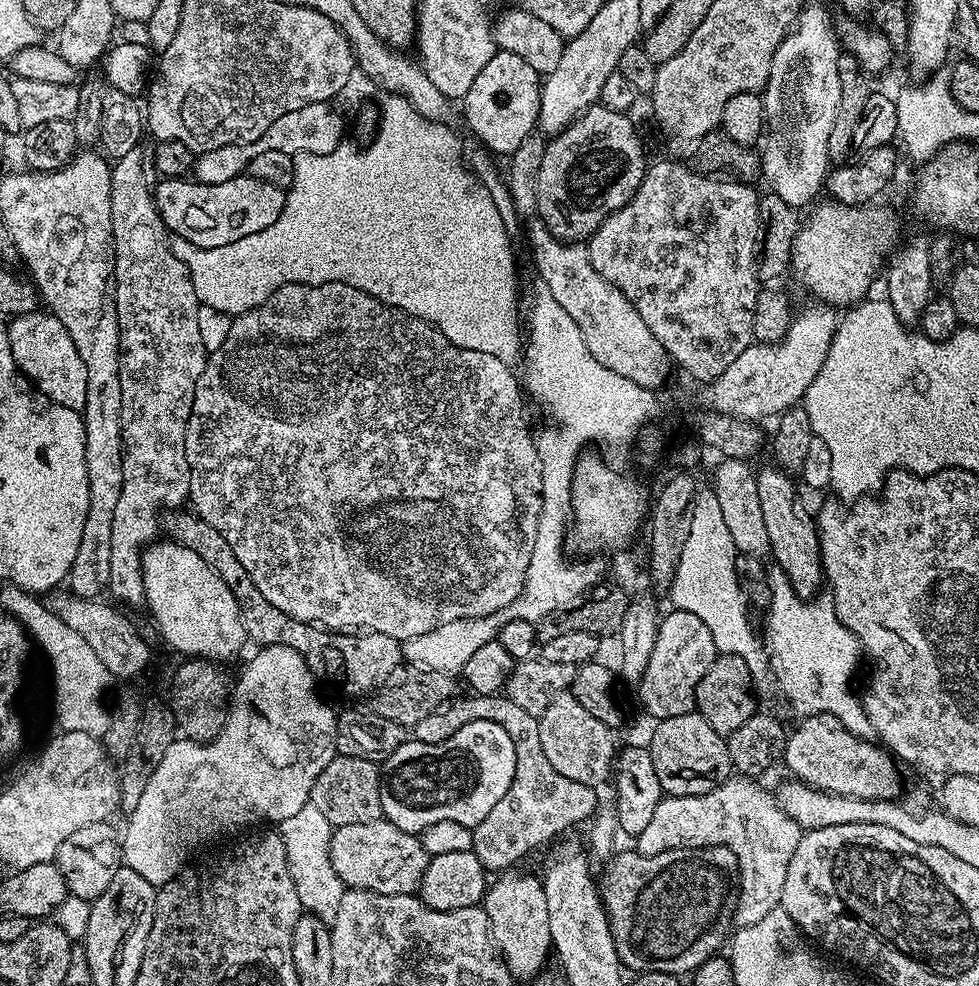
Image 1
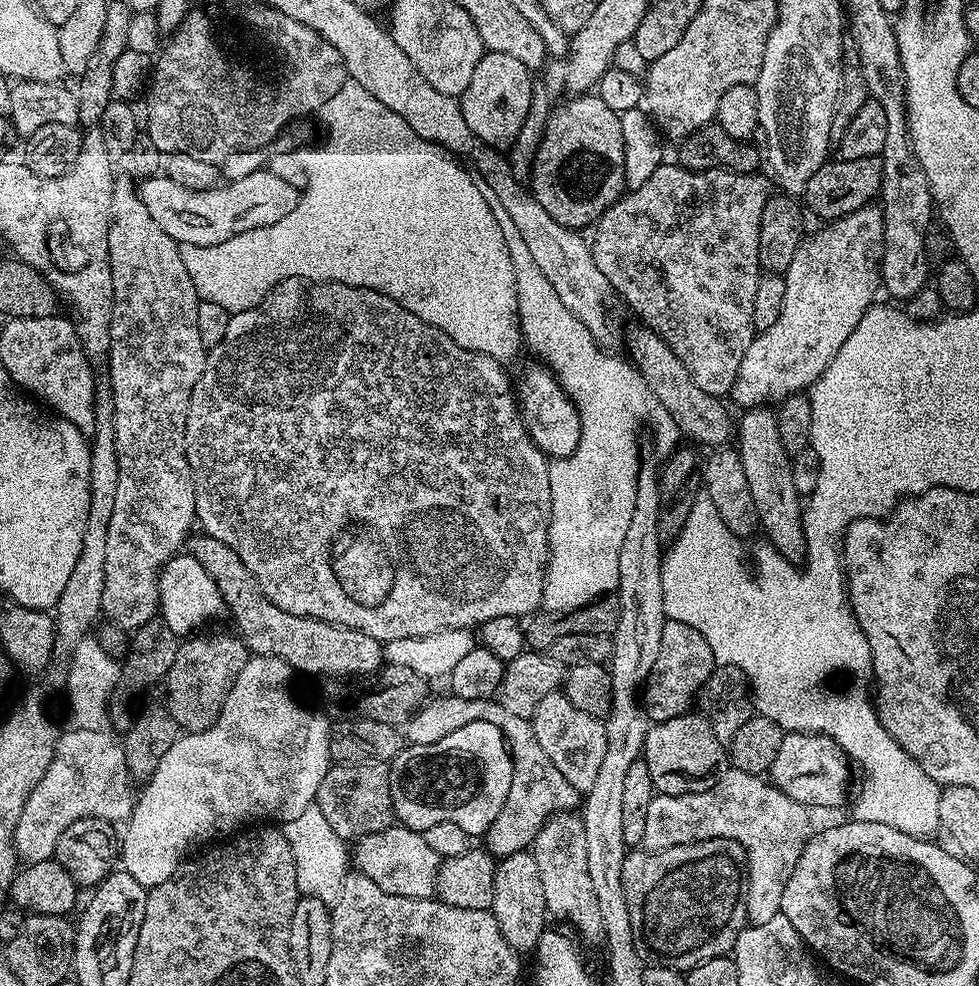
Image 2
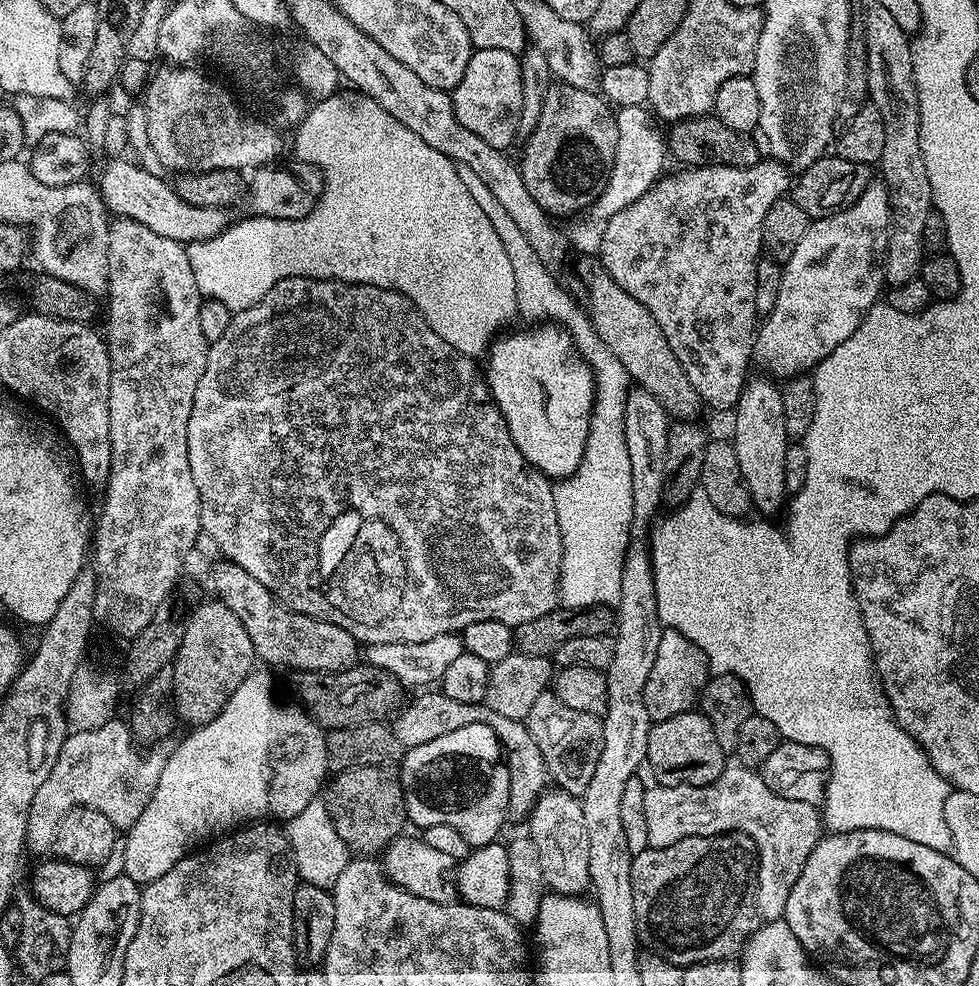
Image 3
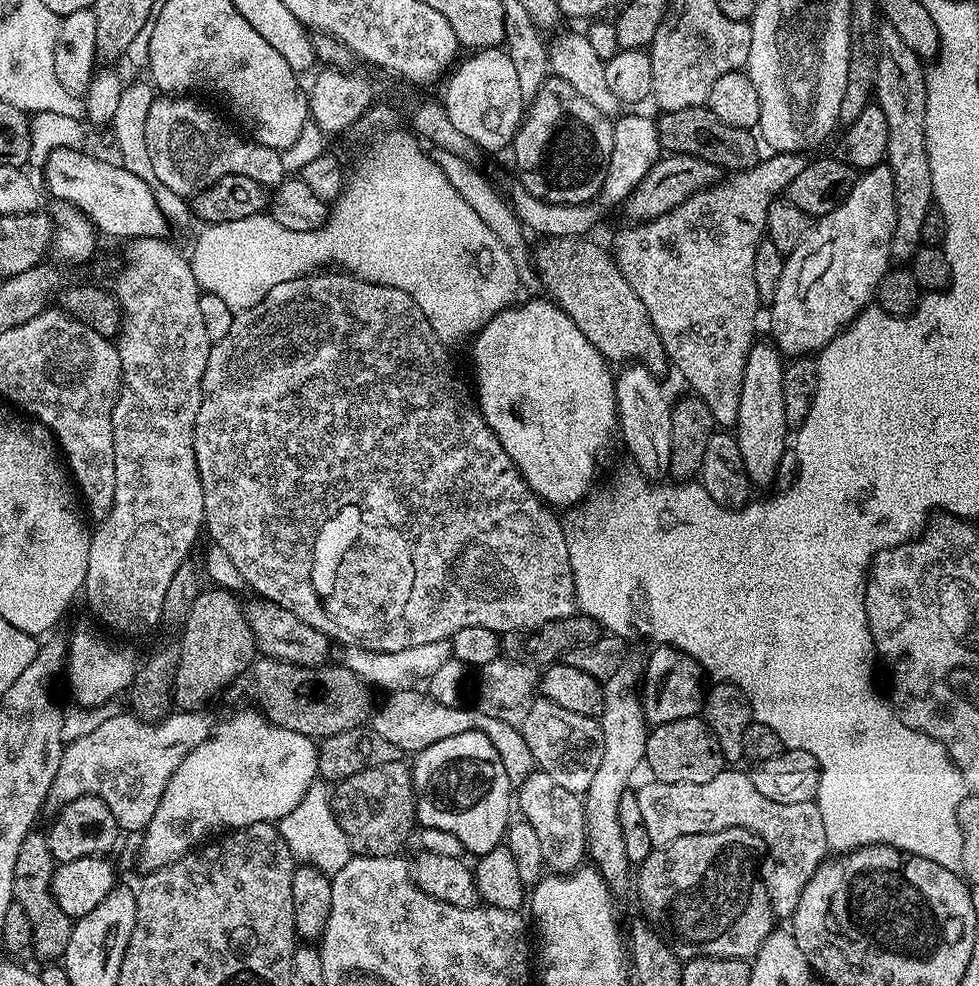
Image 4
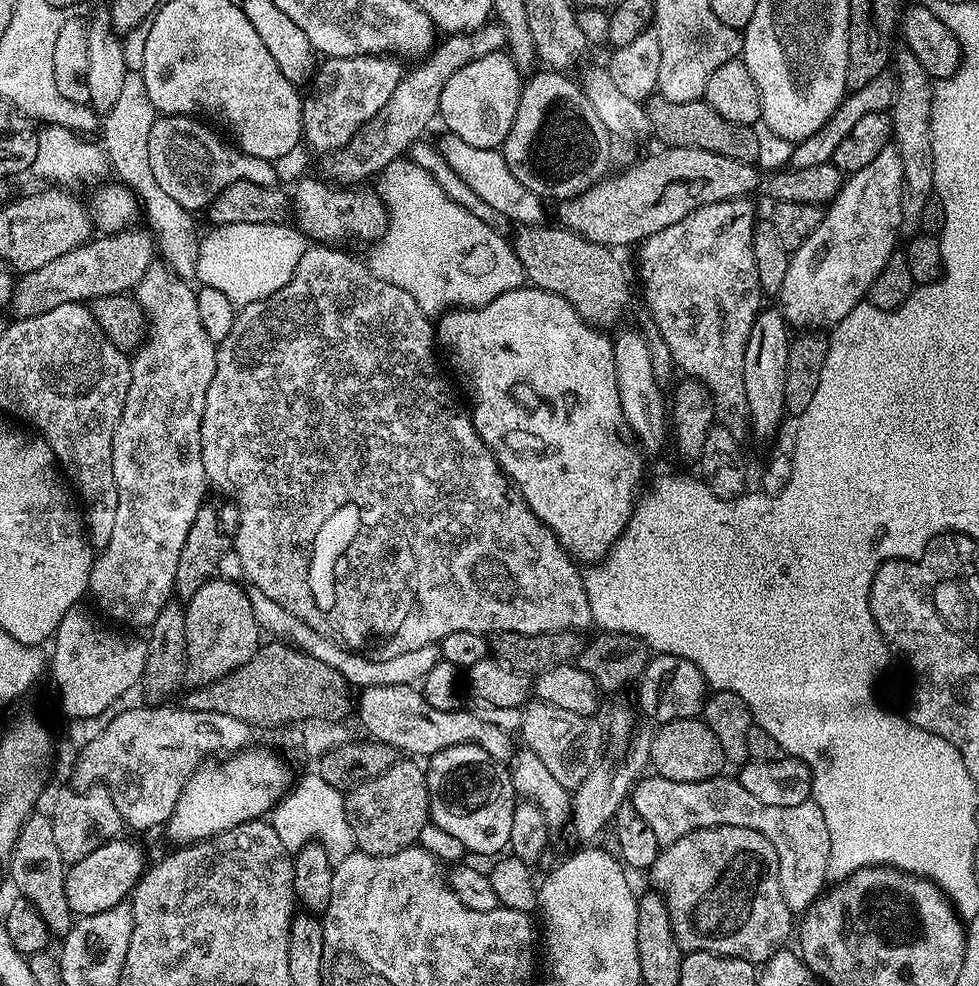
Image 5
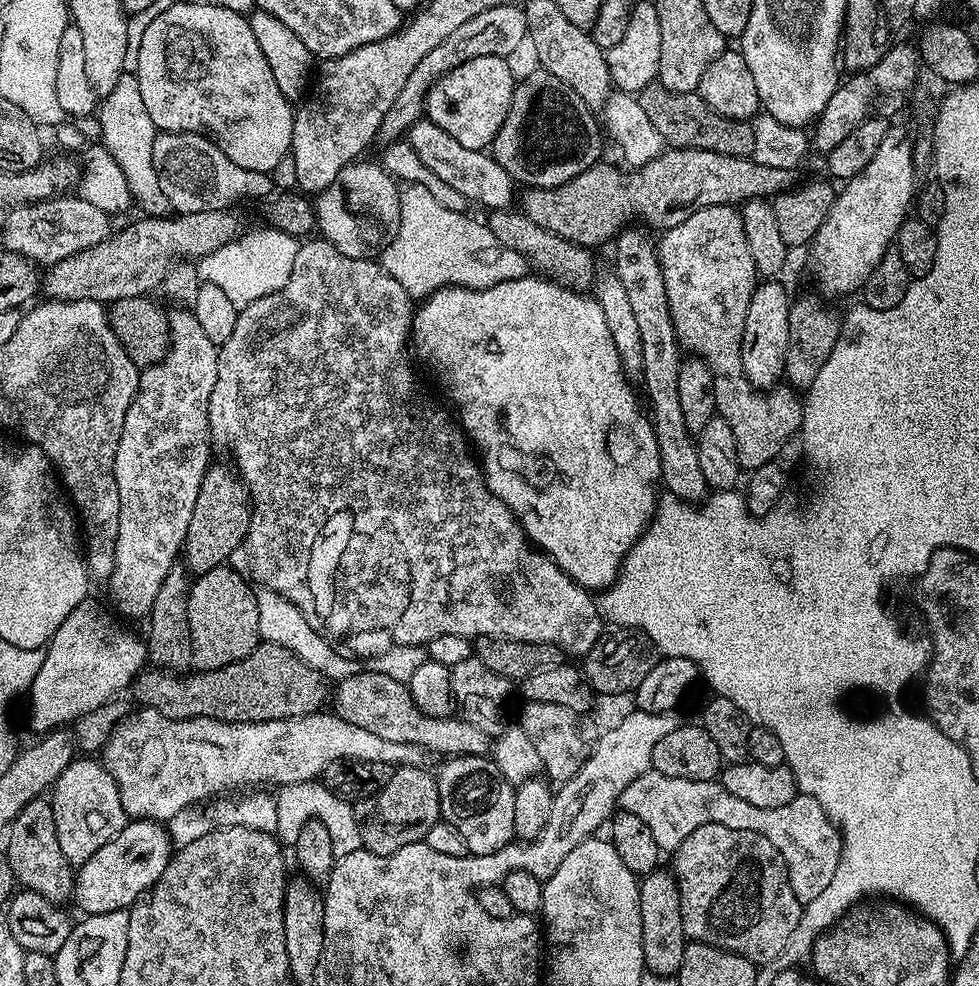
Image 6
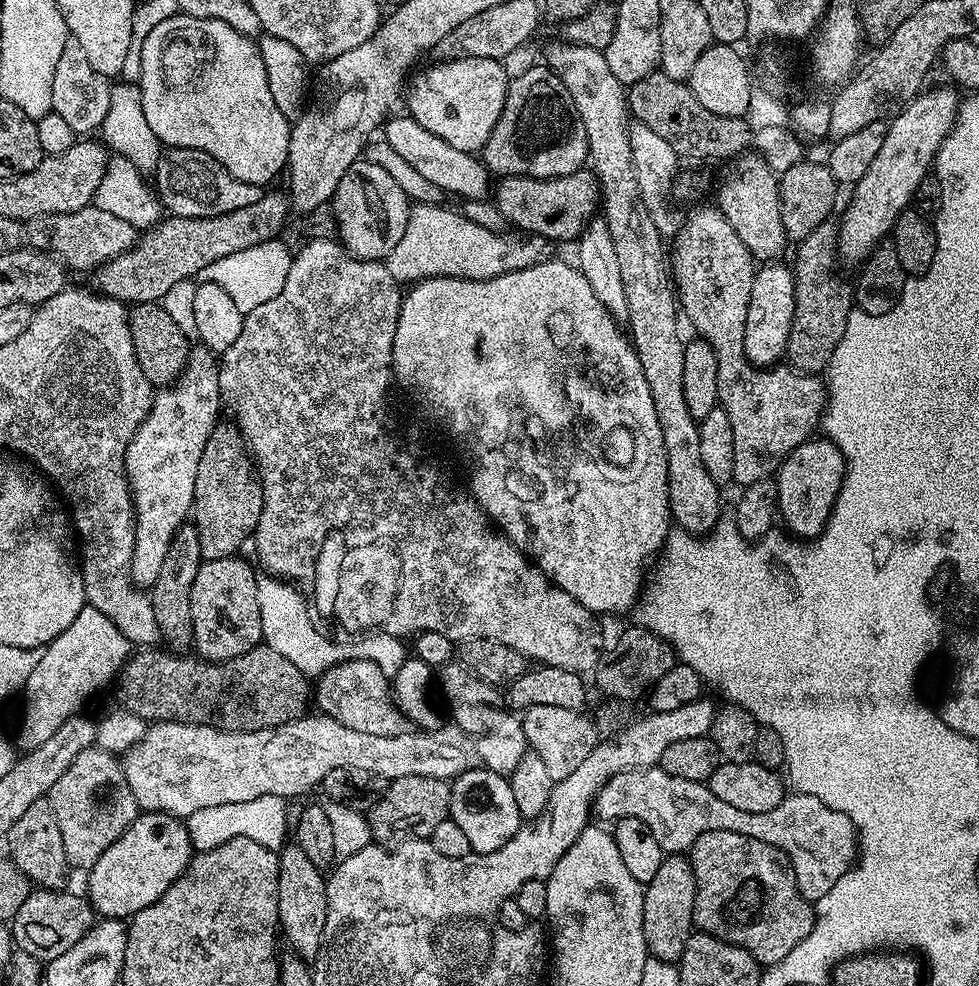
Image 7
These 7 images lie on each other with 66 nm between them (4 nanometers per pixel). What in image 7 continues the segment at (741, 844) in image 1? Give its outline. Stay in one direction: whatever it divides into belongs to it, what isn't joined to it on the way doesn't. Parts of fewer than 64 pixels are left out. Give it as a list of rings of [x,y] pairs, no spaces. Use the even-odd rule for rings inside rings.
[[[659,766],[635,768],[607,780],[596,796],[594,812],[597,817],[600,815],[602,819],[609,822],[622,818],[642,818],[642,822],[650,826],[654,838],[658,838],[658,846],[662,846],[665,854],[687,853],[695,840],[709,828],[725,828],[734,830],[738,834],[746,834],[750,838],[758,838],[787,854],[792,863],[792,869],[796,872],[798,890],[809,902],[821,900],[823,896],[830,894],[831,888],[851,870],[858,860],[858,833],[854,822],[850,822],[846,814],[826,806],[826,802],[818,802],[818,798],[788,794],[785,795],[781,804],[774,806],[774,810],[766,810],[766,814],[750,814],[750,810],[737,810],[735,806],[722,802],[722,798],[717,798],[708,789],[707,783],[674,778],[674,774],[670,774]]]

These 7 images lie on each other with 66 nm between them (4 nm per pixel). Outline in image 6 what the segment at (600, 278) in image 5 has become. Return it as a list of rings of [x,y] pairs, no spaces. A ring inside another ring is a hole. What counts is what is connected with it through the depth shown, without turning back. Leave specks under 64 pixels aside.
[[[494,209],[487,213],[486,223],[488,229],[502,242],[502,246],[510,246],[510,250],[518,250],[528,259],[529,265],[537,273],[543,274],[548,278],[555,278],[566,288],[584,290],[593,283],[594,271],[592,272],[593,253],[580,244],[570,242],[558,234],[550,234],[542,230],[530,218],[526,218],[524,213],[519,210]]]

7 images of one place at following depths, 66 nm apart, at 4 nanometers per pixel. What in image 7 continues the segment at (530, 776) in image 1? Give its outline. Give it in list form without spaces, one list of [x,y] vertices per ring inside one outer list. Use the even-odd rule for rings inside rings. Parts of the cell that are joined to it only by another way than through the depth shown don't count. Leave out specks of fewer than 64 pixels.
[[[341,659],[330,670],[326,670],[315,681],[314,684],[314,704],[321,713],[334,722],[340,722],[342,726],[348,726],[350,730],[358,730],[362,734],[382,734],[383,736],[393,736],[409,731],[410,725],[404,711],[396,705],[394,699],[394,688],[390,683],[389,673],[375,659],[373,660],[348,660]]]

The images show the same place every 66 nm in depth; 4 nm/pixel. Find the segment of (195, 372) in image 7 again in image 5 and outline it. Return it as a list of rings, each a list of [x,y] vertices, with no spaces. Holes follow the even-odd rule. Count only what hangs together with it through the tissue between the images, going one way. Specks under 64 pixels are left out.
[[[156,262],[146,270],[134,289],[135,298],[148,318],[148,334],[131,357],[130,390],[122,406],[120,425],[114,434],[112,465],[114,482],[118,486],[118,518],[114,518],[110,542],[99,549],[92,561],[92,573],[88,579],[88,592],[96,595],[95,607],[109,621],[117,620],[112,622],[132,630],[151,629],[162,606],[166,606],[173,597],[178,558],[182,554],[182,546],[186,546],[186,534],[190,534],[190,526],[194,526],[198,510],[206,504],[204,488],[208,479],[202,466],[200,431],[202,414],[206,410],[206,390],[210,390],[210,378],[214,378],[216,369],[218,344],[202,327],[197,289],[192,287],[167,263]]]

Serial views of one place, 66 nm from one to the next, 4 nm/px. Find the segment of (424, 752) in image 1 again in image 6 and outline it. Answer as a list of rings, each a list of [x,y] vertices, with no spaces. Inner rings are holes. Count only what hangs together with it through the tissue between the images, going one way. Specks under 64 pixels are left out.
[[[454,756],[443,761],[440,772],[435,773],[438,782],[440,814],[443,820],[466,842],[474,856],[494,854],[513,843],[514,786],[498,770],[488,756]]]

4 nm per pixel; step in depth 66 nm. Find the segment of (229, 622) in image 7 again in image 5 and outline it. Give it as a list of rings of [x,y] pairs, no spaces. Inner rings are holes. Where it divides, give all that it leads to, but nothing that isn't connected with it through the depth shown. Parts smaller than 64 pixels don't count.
[[[220,579],[208,580],[194,598],[186,601],[184,608],[188,659],[186,680],[192,686],[214,682],[250,662],[262,643],[262,633],[254,618],[254,606],[250,606],[245,585]]]

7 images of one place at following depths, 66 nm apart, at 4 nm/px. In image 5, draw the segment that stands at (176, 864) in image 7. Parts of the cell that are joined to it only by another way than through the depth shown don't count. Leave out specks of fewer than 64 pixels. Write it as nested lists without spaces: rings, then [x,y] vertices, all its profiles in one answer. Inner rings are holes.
[[[117,838],[98,846],[94,854],[86,854],[77,864],[71,865],[66,871],[66,898],[70,902],[70,910],[77,917],[93,916],[102,914],[102,910],[110,910],[114,906],[125,903],[131,897],[136,884],[146,871],[144,864],[144,852],[132,840]]]

